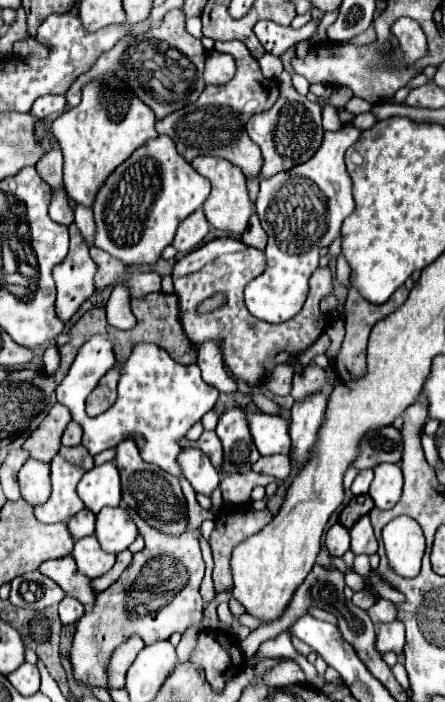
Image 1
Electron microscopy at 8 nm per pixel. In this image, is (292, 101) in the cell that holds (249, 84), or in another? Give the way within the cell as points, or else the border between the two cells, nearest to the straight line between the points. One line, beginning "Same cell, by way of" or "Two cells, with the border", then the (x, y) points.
Two cells, with the border (262, 175), (263, 154), (261, 148), (249, 137), (246, 126), (253, 115), (270, 109), (277, 102), (280, 95), (280, 84), (278, 84), (277, 79)

